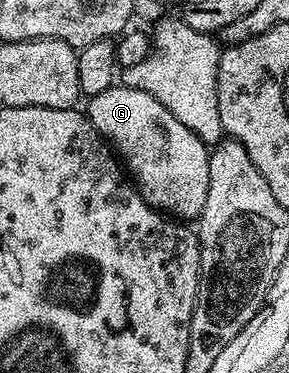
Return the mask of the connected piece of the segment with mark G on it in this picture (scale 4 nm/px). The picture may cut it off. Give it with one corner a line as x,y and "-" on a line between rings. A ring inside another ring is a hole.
114,86
103,90
103,94
88,97
87,104
89,120
119,153
141,197
152,208
178,221
196,221
207,202
210,154
207,144
205,148
204,142
193,133
196,131
179,122
163,102
142,88

